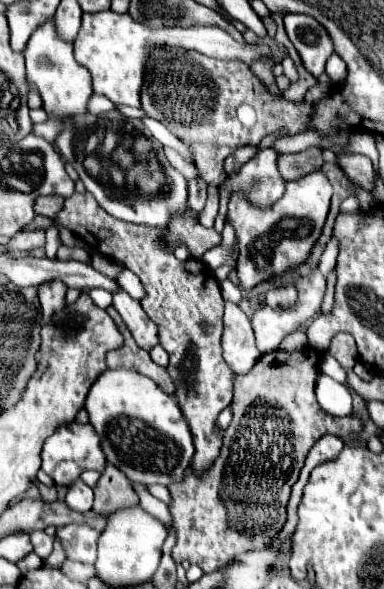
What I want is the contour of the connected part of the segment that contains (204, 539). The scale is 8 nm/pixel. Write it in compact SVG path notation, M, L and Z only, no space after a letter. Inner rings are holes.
M312 348L304 350L304 352L294 352L294 354L286 354L286 352L280 352L280 350L274 350L274 352L268 352L268 354L262 354L256 362L256 366L244 374L244 376L238 376L234 380L234 400L232 400L232 406L234 406L234 418L230 422L230 426L226 428L226 434L224 434L224 446L222 446L222 452L220 456L216 458L214 466L206 472L206 474L200 474L196 476L190 470L186 470L186 476L180 484L172 484L170 486L170 494L172 494L172 504L168 506L170 508L170 514L174 518L174 528L176 528L176 534L178 534L178 540L176 540L176 546L172 550L172 558L174 562L182 562L182 560L188 560L190 564L198 564L202 568L202 572L212 572L220 566L230 566L230 562L234 562L236 556L240 554L246 554L250 550L264 550L266 546L270 546L270 542L274 542L274 538L278 536L278 530L282 530L282 526L286 524L286 506L288 506L288 500L290 500L290 490L292 490L292 484L298 480L298 474L304 466L304 460L306 460L306 454L308 450L314 446L316 440L320 440L324 434L334 434L334 436L340 436L340 438L346 438L350 432L356 432L362 428L362 422L354 416L344 416L344 418L336 418L336 416L330 416L326 414L318 402L316 402L316 396L314 396L314 384L316 384L316 376L318 376L318 352L314 352Z

